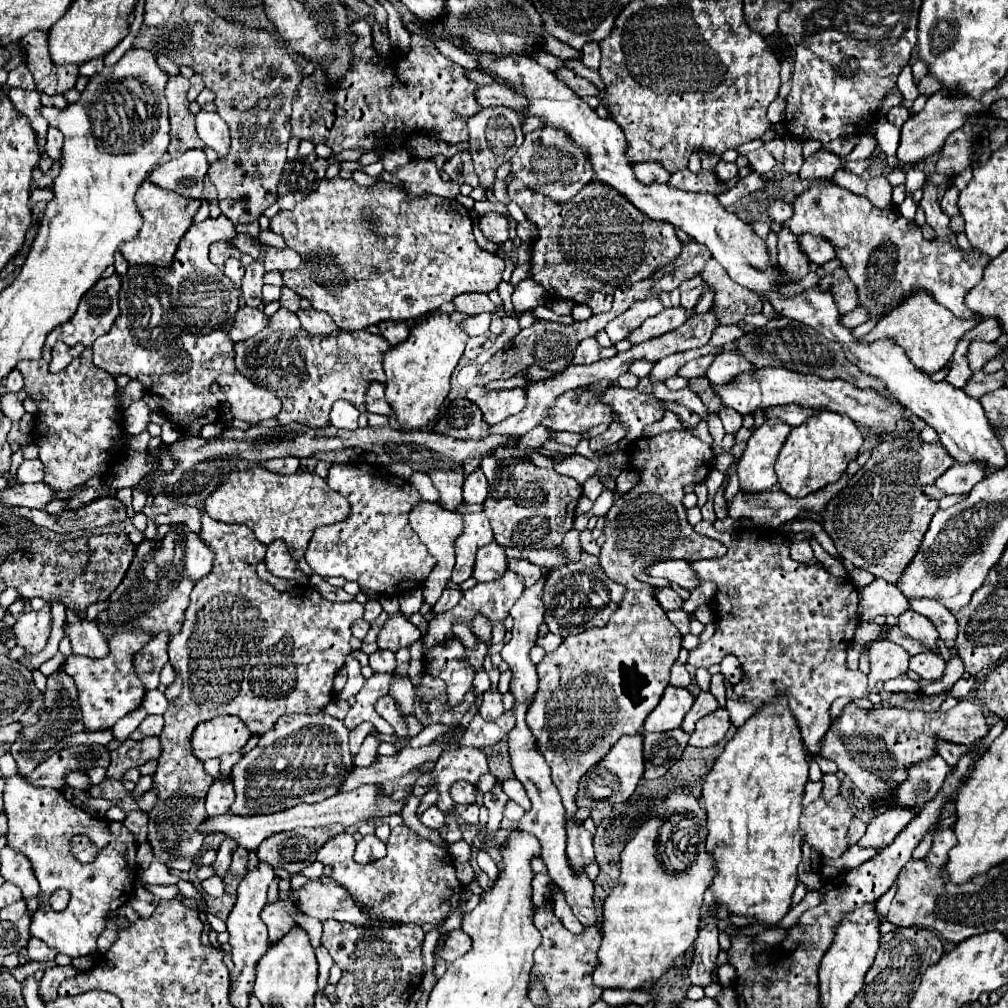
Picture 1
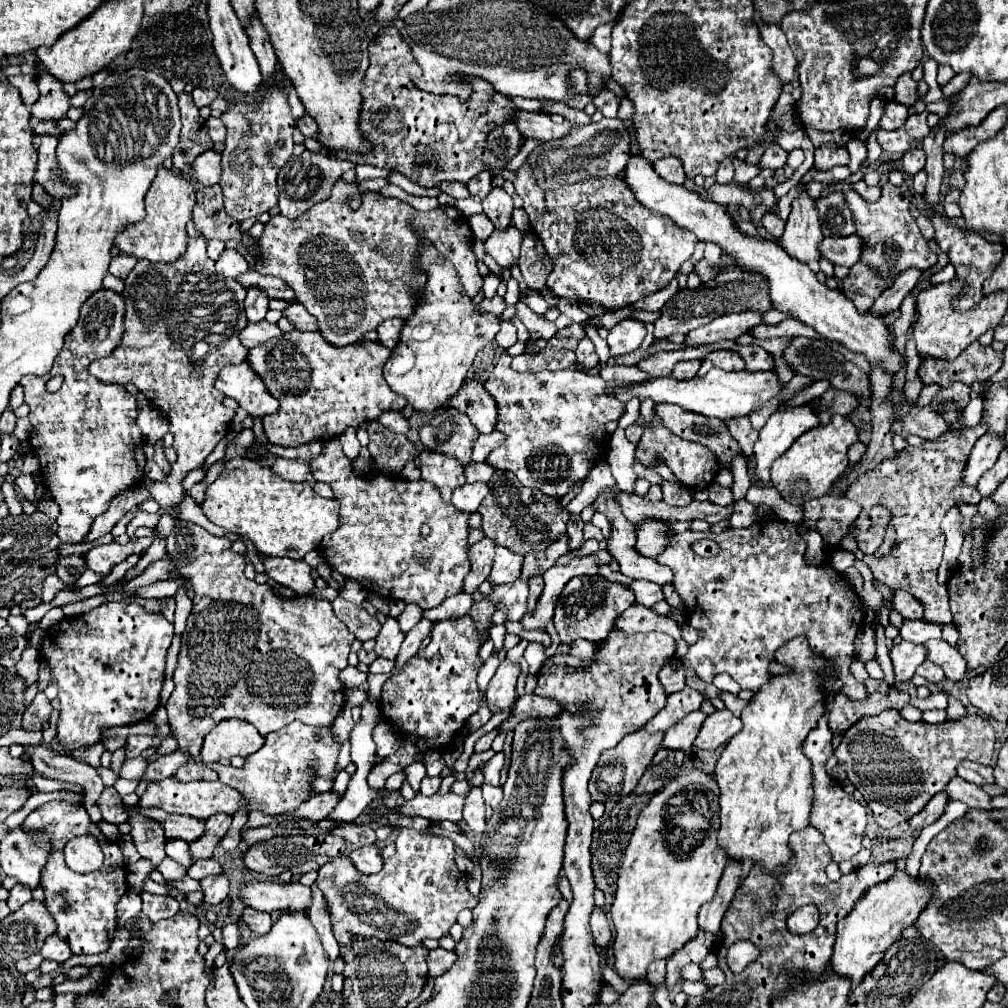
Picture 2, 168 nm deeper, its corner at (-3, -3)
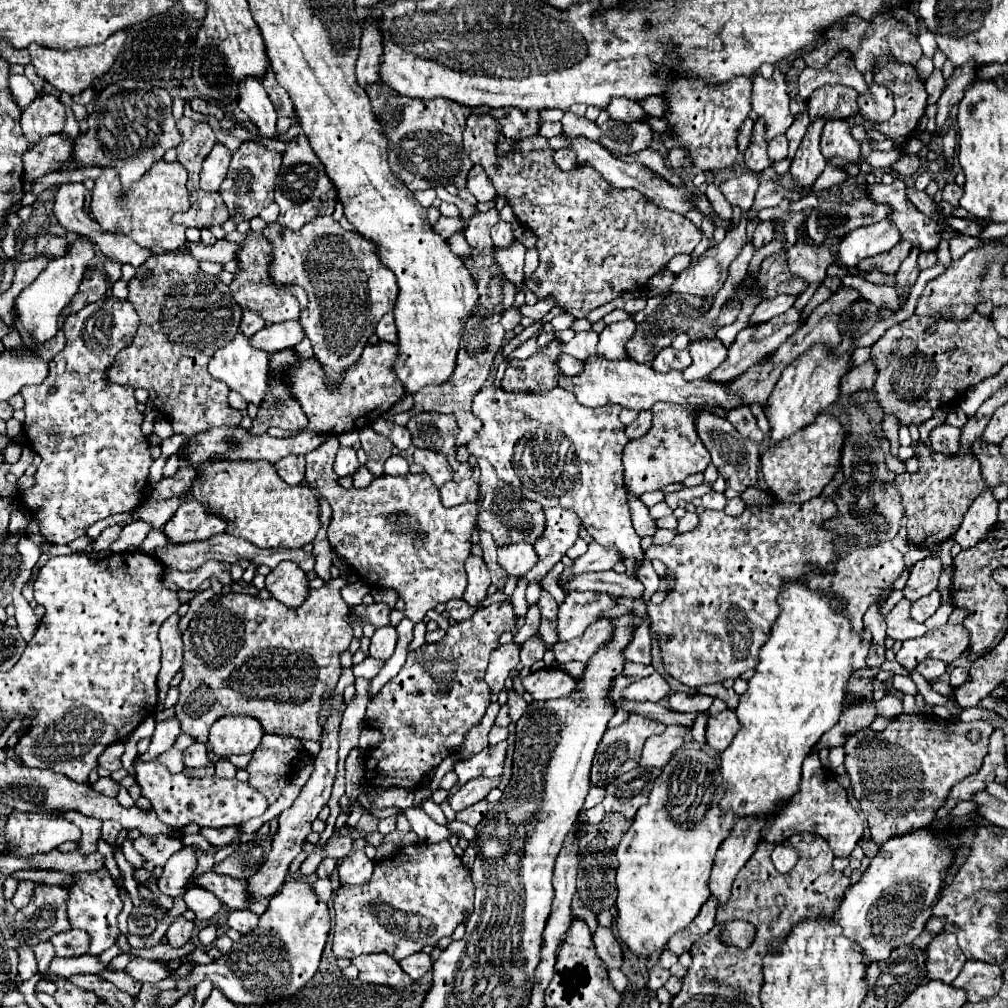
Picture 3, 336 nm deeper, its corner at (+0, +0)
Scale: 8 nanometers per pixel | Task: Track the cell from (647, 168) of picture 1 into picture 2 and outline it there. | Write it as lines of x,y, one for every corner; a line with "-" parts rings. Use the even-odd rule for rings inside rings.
663,157
661,161
655,161
653,167
657,169
657,175
661,175
665,181
675,183
675,185
683,185
685,171
683,171
683,165
677,157

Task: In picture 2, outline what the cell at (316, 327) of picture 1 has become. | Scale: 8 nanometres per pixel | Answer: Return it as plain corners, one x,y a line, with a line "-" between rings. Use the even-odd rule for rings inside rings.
293,303
289,305
283,315
289,319
289,323
299,329
299,331
317,331
317,323
313,321
313,317
309,317
307,309
301,303

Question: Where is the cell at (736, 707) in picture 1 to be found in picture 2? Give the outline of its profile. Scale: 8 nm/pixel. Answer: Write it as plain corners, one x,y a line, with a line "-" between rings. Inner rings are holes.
721,693
719,695
721,699
723,699
723,703
725,703
725,707
735,715
735,717
739,717
741,715
741,711
743,711
743,707
747,705
747,701
743,701
739,695
731,695
731,693

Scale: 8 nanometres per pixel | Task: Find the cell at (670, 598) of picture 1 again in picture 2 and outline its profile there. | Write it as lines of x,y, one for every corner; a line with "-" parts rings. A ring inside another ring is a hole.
633,581
627,587
635,593
635,601
639,605
643,605
643,607
645,605
655,605
655,603
659,603
659,601
665,599
661,585
651,583
651,581

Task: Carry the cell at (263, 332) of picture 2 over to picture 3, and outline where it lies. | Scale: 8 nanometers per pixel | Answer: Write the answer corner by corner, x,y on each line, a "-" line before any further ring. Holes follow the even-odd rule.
280,322
280,324
270,324
258,330
258,334
252,334
248,340
254,348
264,350
264,352
276,352
288,346
296,346
304,338
304,330
300,322

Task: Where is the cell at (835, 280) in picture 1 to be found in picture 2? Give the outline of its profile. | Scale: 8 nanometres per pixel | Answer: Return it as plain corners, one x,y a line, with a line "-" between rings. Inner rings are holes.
865,263
851,267
847,279
843,279
843,293
853,301
859,311
869,311
875,299
893,285
893,279
881,277
877,269
871,269

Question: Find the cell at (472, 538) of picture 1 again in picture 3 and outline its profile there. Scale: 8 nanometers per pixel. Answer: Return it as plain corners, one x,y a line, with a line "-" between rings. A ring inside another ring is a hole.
468,556
466,560
466,574
468,574
468,586
464,592
464,600
470,606
478,606
480,600
484,600
486,590
490,586
490,572
482,556

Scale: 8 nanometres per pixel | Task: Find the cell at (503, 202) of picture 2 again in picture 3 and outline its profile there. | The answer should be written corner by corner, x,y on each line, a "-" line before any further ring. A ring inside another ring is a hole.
498,220
498,224
492,228
492,240
494,240
494,246
508,246
514,240
510,224
504,220

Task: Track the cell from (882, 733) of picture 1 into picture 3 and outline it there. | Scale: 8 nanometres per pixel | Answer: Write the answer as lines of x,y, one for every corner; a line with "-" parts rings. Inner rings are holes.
900,714
882,732
864,728
848,736
844,744
844,768
872,838
884,844
892,836
928,826
934,820
934,812
944,804
948,790
980,770
992,732
994,724
986,720
954,724
936,714
-
970,730
980,732
978,742
968,738

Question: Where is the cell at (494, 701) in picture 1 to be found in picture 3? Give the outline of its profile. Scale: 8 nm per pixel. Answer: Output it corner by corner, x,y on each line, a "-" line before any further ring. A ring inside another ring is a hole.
514,642
498,646
492,652
486,670
486,682
494,694
500,694
504,690
506,678
510,676
510,670
518,666
518,662
520,662
520,646
516,646

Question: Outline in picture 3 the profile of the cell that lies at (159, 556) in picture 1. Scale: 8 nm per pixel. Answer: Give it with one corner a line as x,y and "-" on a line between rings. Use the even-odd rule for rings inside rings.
188,500
180,504
176,514
166,522
164,532
170,542
198,542
208,540
212,536
224,534
226,520
210,514
196,500

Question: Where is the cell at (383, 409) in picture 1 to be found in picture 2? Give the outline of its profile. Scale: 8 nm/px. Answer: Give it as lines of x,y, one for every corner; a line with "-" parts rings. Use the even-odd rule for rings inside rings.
389,411
389,413
383,413
379,417
379,421
393,433
407,433
409,431
409,421
403,419
403,415
399,411

